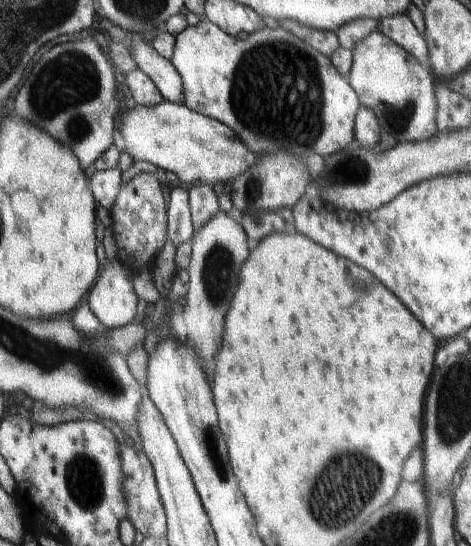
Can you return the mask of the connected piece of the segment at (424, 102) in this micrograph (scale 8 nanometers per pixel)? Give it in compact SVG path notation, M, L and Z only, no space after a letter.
M378 31L360 41L351 53L353 63L347 78L348 84L354 89L361 106L374 113L382 131L387 132L396 143L420 142L437 135L437 102L431 70L421 67L409 52L403 51L402 47Z

